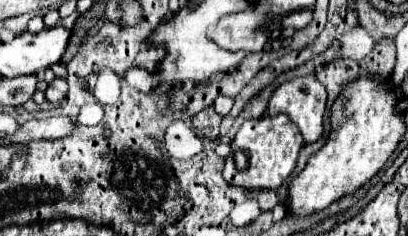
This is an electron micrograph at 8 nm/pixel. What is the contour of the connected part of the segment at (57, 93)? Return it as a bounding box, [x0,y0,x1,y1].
[45,79,67,103]

